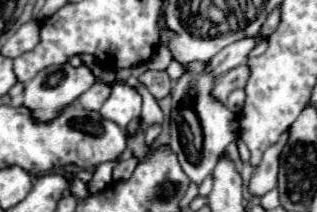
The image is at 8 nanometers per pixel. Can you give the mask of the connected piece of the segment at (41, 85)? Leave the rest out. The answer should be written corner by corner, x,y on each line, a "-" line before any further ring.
51,65
39,71
27,85
25,85
25,101
23,105
31,111
35,123
49,123
63,113
79,95
83,95
89,87
93,87
95,77
89,67
71,67
71,65

